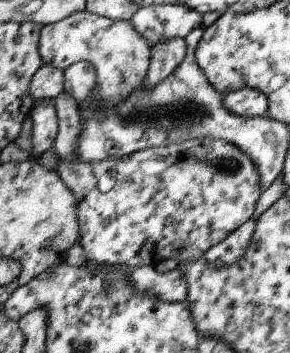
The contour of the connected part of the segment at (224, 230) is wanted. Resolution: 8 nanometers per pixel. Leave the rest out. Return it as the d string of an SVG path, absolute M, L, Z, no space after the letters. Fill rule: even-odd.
M195 138L179 144L153 146L102 162L60 160L56 172L77 199L80 244L86 252L86 262L97 262L99 266L155 267L159 261L168 259L181 264L203 258L211 246L223 242L252 218L263 191L262 176L253 159L235 144L215 138ZM107 172L114 172L115 182L113 188L103 194L97 184Z

